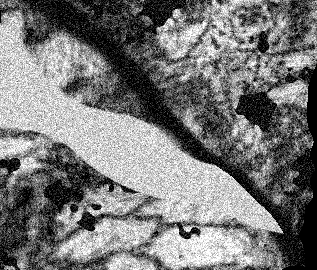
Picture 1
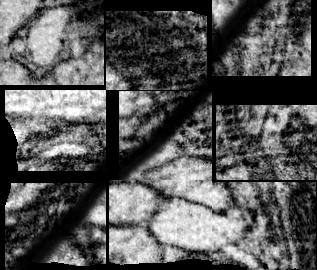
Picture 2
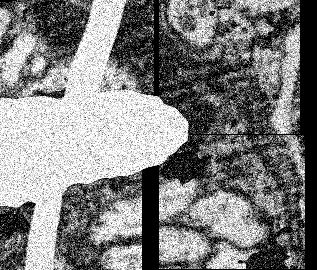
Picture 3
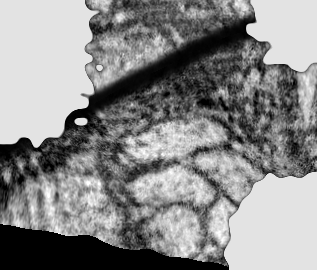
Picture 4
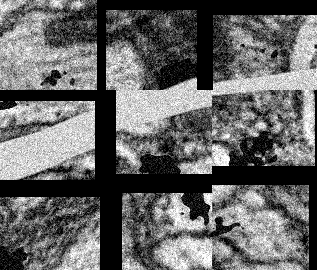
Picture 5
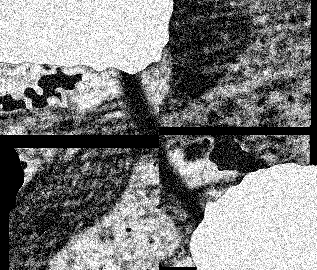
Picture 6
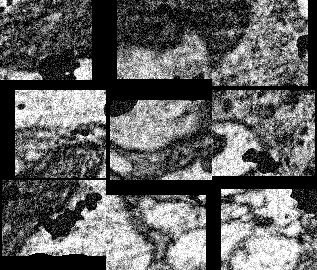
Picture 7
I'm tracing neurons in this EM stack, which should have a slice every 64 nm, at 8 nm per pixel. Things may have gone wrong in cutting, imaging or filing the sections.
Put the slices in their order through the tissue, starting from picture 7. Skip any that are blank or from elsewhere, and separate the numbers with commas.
7, 6, 5, 4, 3, 2, 1

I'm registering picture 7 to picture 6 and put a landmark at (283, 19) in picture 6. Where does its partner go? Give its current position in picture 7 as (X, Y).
(266, 24)

